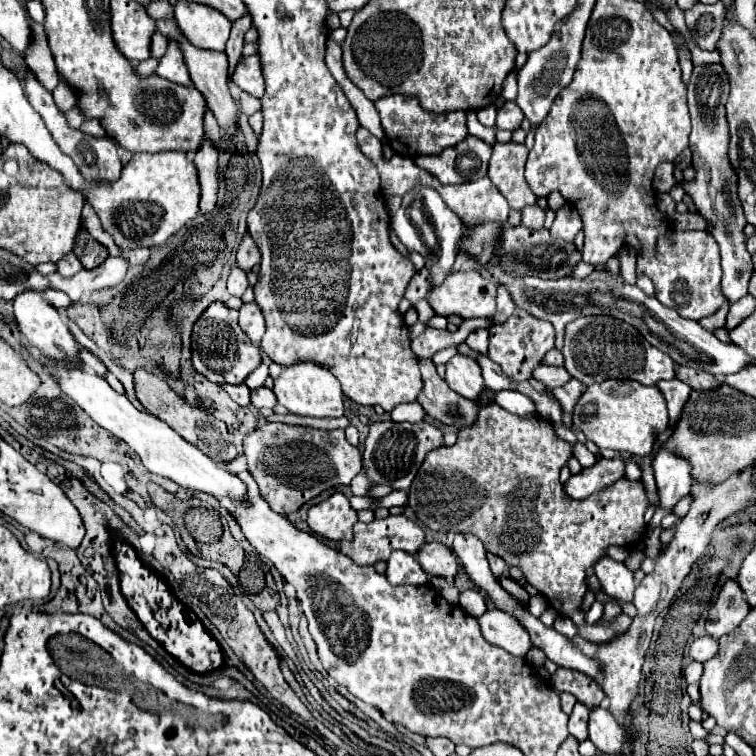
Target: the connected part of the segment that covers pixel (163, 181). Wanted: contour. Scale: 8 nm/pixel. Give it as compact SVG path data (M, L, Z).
M179 151L135 153L123 167L117 183L87 185L85 193L87 203L93 205L103 229L125 251L133 247L163 245L199 213L197 167L189 155Z

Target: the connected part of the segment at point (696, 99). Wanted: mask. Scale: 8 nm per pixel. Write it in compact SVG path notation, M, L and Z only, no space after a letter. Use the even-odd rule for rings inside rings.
M721 63L695 67L689 87L689 113L691 113L691 135L689 135L689 149L693 151L693 169L695 179L685 181L685 193L691 195L699 215L709 223L707 231L715 237L721 247L721 265L723 265L723 281L721 289L723 295L735 303L747 295L747 285L753 275L751 255L745 247L745 225L747 219L743 215L743 207L737 195L737 173L729 161L729 125L725 115L725 103L729 97L729 81Z

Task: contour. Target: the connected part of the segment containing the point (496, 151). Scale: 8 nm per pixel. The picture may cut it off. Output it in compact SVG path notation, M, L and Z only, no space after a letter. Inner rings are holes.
M515 141L495 143L489 161L487 176L509 201L509 207L515 210L537 203L523 175L527 153L527 147Z

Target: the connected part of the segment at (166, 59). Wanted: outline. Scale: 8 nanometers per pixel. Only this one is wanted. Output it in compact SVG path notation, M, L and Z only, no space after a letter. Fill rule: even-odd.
M169 43L167 53L159 59L157 75L163 79L169 79L173 83L185 85L185 87L191 85L189 71L185 69L185 61L181 61L181 51L177 49L177 43Z

